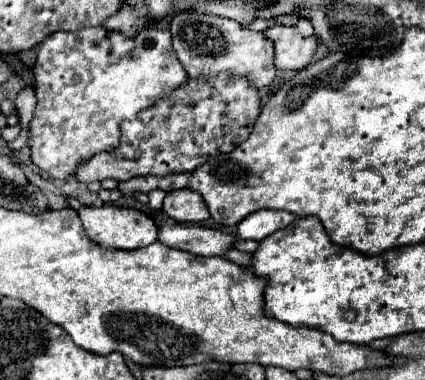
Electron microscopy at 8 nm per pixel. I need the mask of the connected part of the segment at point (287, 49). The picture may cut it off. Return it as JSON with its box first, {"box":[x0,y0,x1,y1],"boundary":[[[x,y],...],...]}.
{"box":[265,25,317,69],"boundary":[[[273,25],[265,29],[265,37],[275,45],[275,65],[277,69],[303,69],[317,51],[317,37],[301,37],[297,27]]]}

